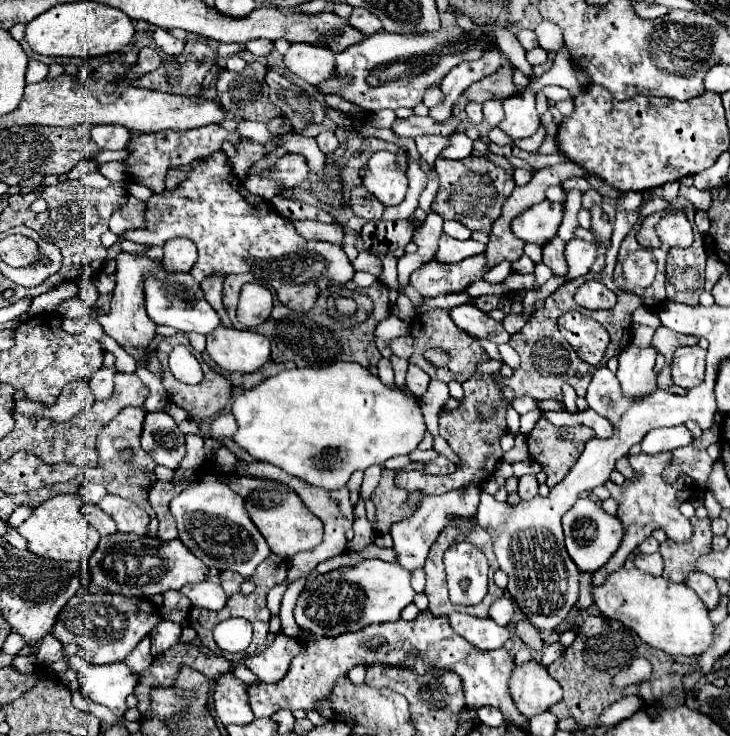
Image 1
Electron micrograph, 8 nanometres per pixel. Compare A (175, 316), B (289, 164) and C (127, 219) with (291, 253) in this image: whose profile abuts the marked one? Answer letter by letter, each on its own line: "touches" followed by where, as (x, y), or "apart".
A: touches (193, 278)
B: touches (253, 192)
C: touches (138, 229)

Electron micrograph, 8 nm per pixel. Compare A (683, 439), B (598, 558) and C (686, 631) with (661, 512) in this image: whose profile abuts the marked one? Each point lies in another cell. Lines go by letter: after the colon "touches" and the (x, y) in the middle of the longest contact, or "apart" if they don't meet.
A: touches (656, 453)
B: touches (617, 548)
C: touches (606, 577)

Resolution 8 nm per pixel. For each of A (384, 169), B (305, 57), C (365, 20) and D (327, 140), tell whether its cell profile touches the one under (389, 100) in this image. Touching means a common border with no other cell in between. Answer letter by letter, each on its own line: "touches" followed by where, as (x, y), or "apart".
A: apart
B: touches (332, 75)
C: touches (374, 33)
D: apart

